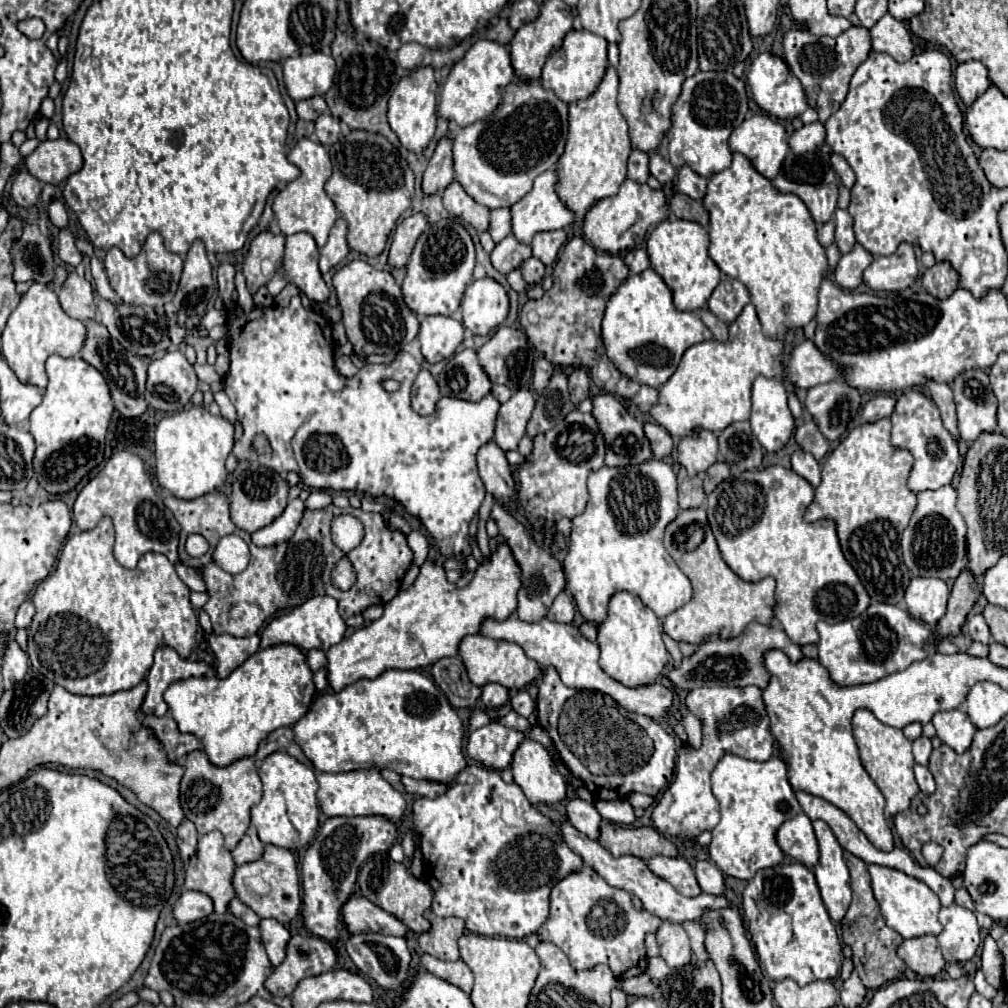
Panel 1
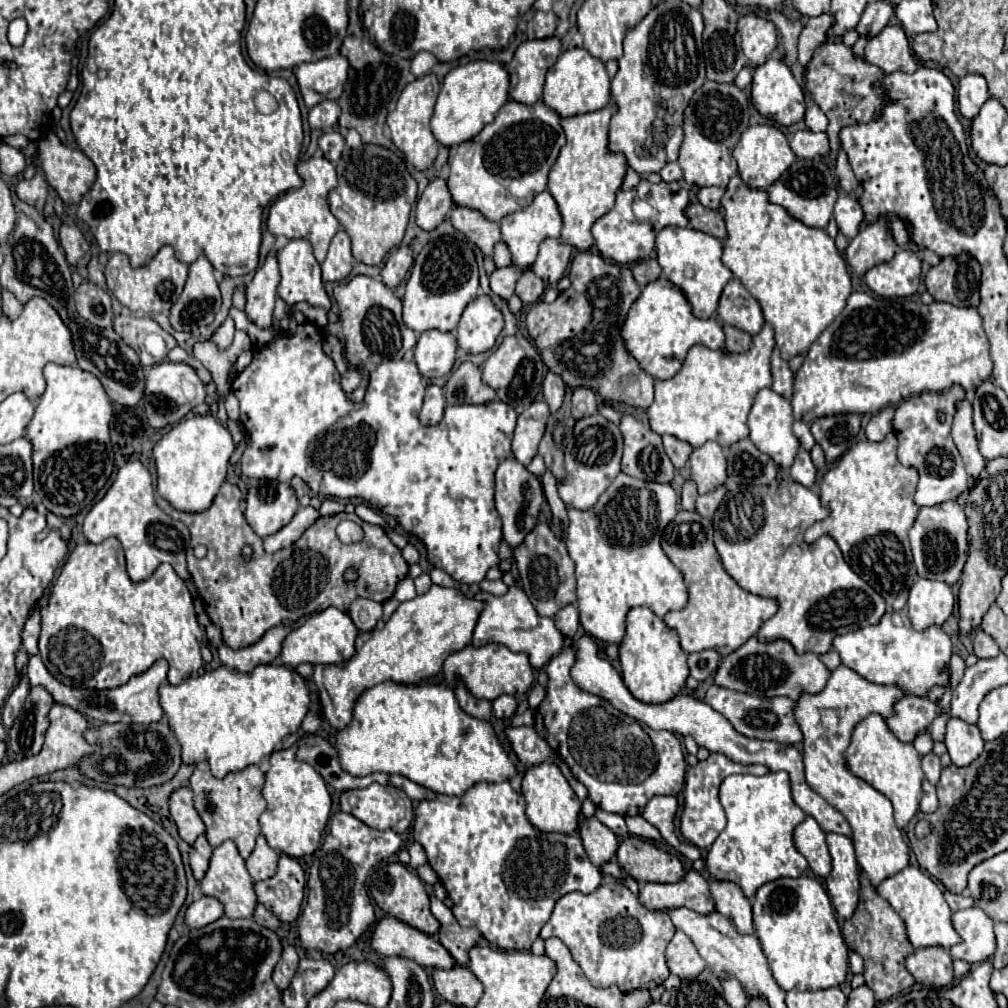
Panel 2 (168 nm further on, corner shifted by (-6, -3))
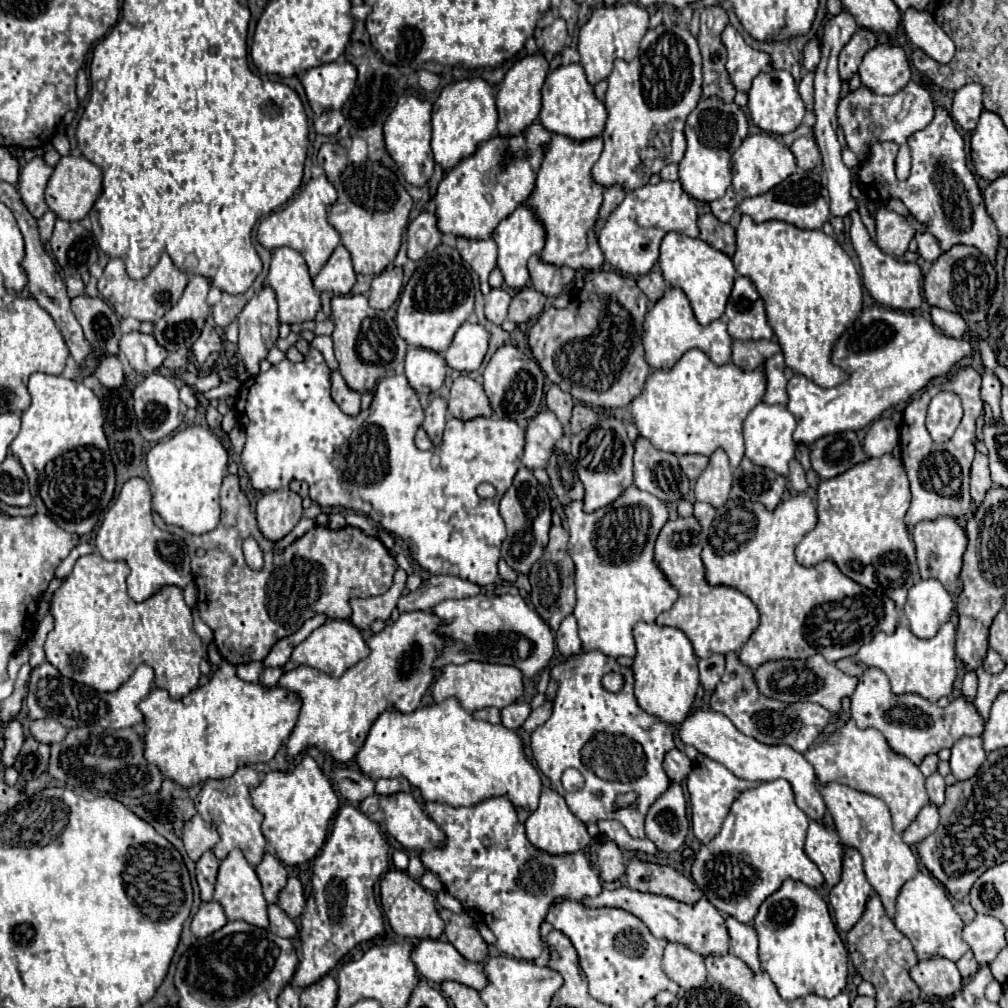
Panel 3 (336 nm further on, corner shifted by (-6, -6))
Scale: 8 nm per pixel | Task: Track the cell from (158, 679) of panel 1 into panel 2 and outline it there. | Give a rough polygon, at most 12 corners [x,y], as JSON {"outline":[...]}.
{"outline":[[30,657],[30,687],[44,687],[92,723],[162,719],[156,661],[116,689],[68,687]]}

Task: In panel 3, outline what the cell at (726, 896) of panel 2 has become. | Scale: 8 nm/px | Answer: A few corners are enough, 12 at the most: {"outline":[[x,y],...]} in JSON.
{"outline":[[724,916],[730,952],[760,970],[754,926]]}

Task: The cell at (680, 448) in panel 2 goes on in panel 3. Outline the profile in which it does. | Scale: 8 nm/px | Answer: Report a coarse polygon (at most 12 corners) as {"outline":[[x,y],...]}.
{"outline":[[700,454],[678,456],[682,472],[694,480],[708,464]]}

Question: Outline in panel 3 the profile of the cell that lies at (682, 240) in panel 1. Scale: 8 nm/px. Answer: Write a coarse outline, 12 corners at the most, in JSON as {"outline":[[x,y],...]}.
{"outline":[[668,232],[658,258],[700,324],[718,320],[734,284],[730,256]]}

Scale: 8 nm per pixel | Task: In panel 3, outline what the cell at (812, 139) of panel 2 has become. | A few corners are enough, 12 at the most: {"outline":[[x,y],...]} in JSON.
{"outline":[[812,136],[796,138],[790,146],[802,170],[820,162]]}

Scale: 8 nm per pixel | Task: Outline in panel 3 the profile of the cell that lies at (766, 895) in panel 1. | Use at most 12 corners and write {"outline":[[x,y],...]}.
{"outline":[[786,880],[752,924],[778,994],[833,998],[848,950],[810,886]]}

